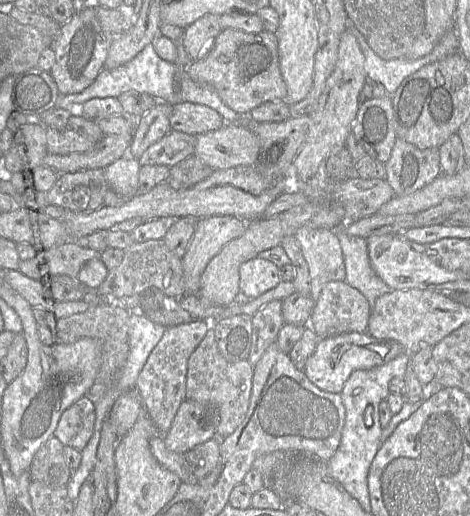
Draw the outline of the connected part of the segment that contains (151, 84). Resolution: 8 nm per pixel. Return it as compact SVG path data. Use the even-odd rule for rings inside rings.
M149 43L133 59L116 69L103 68L96 80L80 93L59 95L54 108L69 109L72 112L79 110L82 105L93 98L116 97L122 93L136 90L145 92L158 101L171 105L181 102L191 102L208 106L221 114L225 123L240 122L247 116L241 116L226 104L211 87L194 82L186 71L178 74L175 64L162 59L156 52L153 43Z

